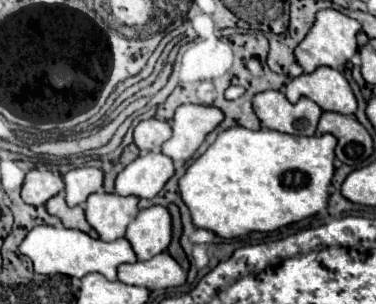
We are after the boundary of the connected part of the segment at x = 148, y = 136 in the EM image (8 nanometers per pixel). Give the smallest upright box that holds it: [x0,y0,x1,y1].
[134,119,172,151]

